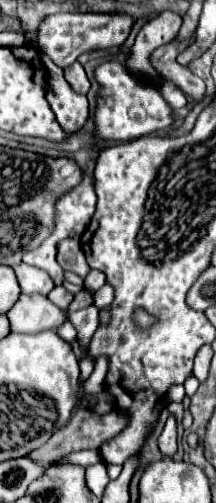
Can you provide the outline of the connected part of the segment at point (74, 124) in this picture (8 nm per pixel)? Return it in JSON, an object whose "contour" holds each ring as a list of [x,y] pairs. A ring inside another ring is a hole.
{"contour":[[[45,53],[41,55],[41,59],[49,71],[49,85],[53,85],[47,93],[47,101],[59,125],[67,133],[75,133],[89,119],[89,101],[85,95],[79,95],[71,89],[71,85],[63,77],[63,69],[59,69]]]}

